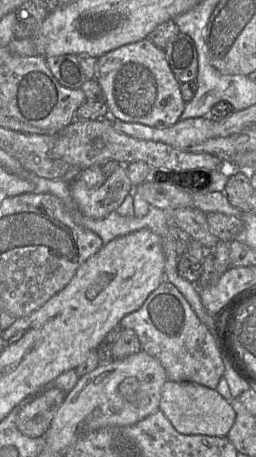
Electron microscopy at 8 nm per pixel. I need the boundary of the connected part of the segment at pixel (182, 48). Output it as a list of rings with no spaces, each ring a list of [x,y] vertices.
[[[179,32],[165,47],[168,64],[180,83],[196,80],[198,54],[193,40]]]

